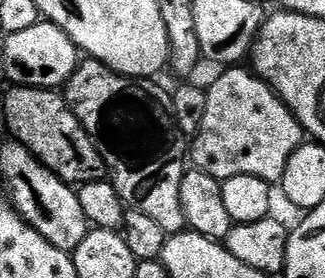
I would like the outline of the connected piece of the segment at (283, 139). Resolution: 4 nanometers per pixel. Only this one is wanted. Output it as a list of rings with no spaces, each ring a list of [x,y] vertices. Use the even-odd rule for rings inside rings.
[[[226,68],[222,75],[208,86],[208,108],[204,112],[204,120],[197,134],[192,138],[193,169],[208,172],[208,176],[227,182],[232,176],[256,176],[271,184],[281,183],[284,168],[288,168],[288,160],[296,148],[304,144],[304,131],[300,120],[284,104],[284,100],[253,69]]]

